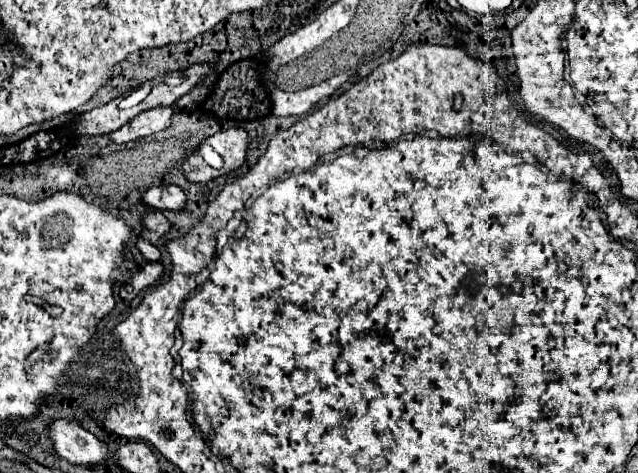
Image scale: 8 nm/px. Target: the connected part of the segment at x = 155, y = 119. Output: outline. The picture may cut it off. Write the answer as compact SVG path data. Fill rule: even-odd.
M155 107L155 109L143 111L137 117L133 117L127 125L123 125L123 129L109 133L109 137L115 143L127 143L127 141L135 141L139 137L153 135L153 133L169 127L171 113L173 113L171 107Z

